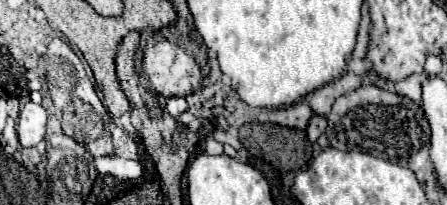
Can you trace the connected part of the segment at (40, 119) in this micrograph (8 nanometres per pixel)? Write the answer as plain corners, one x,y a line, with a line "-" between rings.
29,101
20,108
19,118
16,124
16,132
20,138
20,144
24,148
36,146
44,140
46,134
46,110
40,104

